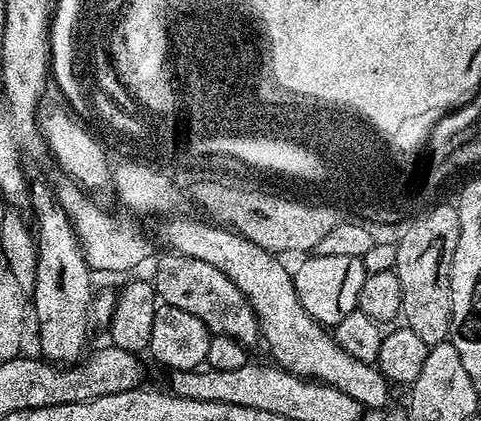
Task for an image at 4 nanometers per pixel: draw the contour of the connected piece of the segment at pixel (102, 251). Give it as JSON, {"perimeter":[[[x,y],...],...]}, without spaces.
{"perimeter":[[[64,183],[55,189],[55,196],[61,210],[69,217],[69,222],[73,224],[73,230],[77,232],[77,240],[81,242],[81,249],[85,252],[85,261],[88,263],[90,270],[98,271],[97,269],[105,269],[108,265],[114,265],[117,269],[133,269],[145,256],[149,253],[149,245],[128,225],[127,222],[117,222],[111,217],[107,210],[100,209],[95,202],[92,201],[92,196],[87,195],[86,190],[82,189],[75,183]]]}

